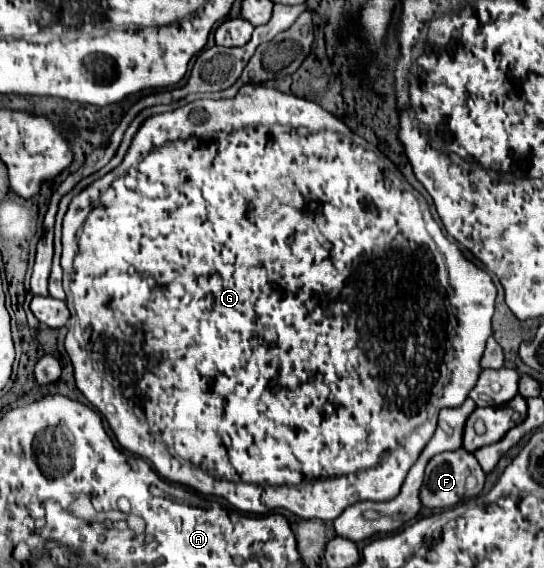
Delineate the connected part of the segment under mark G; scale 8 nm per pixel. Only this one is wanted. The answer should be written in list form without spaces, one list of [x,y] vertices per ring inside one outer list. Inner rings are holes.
[[[249,83],[249,85],[243,85],[239,89],[239,93],[231,99],[217,99],[217,101],[215,99],[197,99],[193,103],[187,103],[187,105],[175,109],[175,111],[161,113],[161,115],[151,115],[143,121],[143,125],[135,133],[125,159],[139,159],[139,161],[135,165],[121,163],[111,173],[93,181],[89,187],[85,187],[81,193],[77,193],[71,199],[69,209],[65,213],[65,219],[63,219],[63,235],[75,235],[77,237],[79,231],[81,231],[81,237],[77,237],[79,251],[77,251],[77,261],[73,265],[73,275],[71,275],[71,293],[73,293],[73,303],[75,303],[75,311],[77,311],[77,317],[79,317],[79,325],[83,329],[83,339],[85,339],[85,343],[65,341],[65,349],[67,349],[69,359],[73,363],[75,383],[77,383],[79,391],[109,421],[109,425],[111,425],[113,433],[117,435],[117,441],[121,443],[121,447],[131,451],[131,453],[137,453],[137,455],[145,457],[147,461],[151,461],[155,465],[157,473],[161,477],[165,477],[167,481],[181,483],[181,485],[191,487],[199,493],[205,493],[205,495],[223,497],[235,509],[245,511],[245,513],[265,515],[265,513],[271,513],[273,509],[287,509],[287,511],[291,511],[291,513],[295,513],[297,517],[303,517],[303,519],[333,521],[353,503],[359,503],[359,501],[391,501],[401,491],[401,485],[403,485],[409,469],[417,461],[419,453],[423,451],[427,441],[433,437],[435,427],[437,427],[439,409],[461,405],[467,399],[473,385],[477,383],[477,377],[481,373],[481,357],[483,357],[483,351],[485,351],[485,341],[493,331],[491,329],[491,319],[493,319],[493,311],[495,311],[493,303],[495,303],[497,289],[495,289],[495,283],[493,283],[491,275],[485,269],[479,269],[473,261],[469,261],[463,255],[463,251],[459,249],[459,245],[453,239],[449,239],[447,235],[443,235],[441,227],[437,225],[432,216],[426,199],[409,185],[409,181],[401,175],[401,171],[395,167],[395,163],[391,163],[377,147],[367,143],[365,139],[361,139],[341,119],[337,119],[333,113],[319,107],[317,103],[313,103],[309,99],[301,99],[297,95],[291,95],[291,93],[281,93],[273,87]],[[141,151],[149,151],[149,153],[141,159]],[[103,201],[111,201],[109,217],[101,217],[101,213],[105,213],[105,209],[95,209]]]

